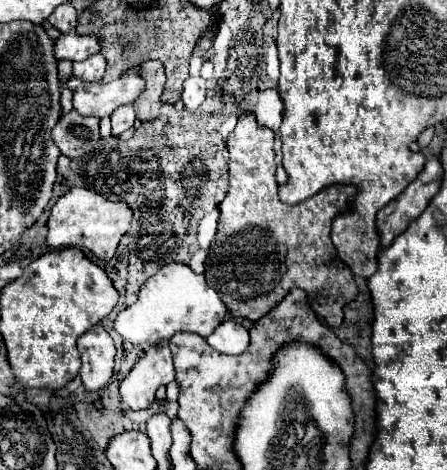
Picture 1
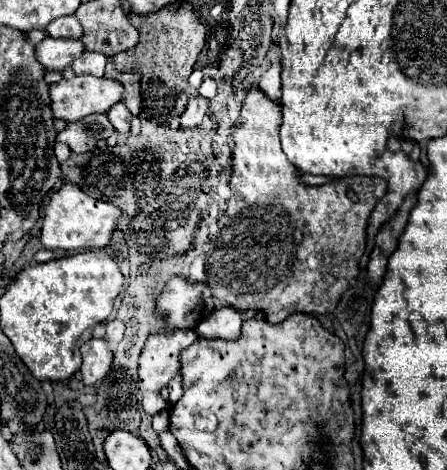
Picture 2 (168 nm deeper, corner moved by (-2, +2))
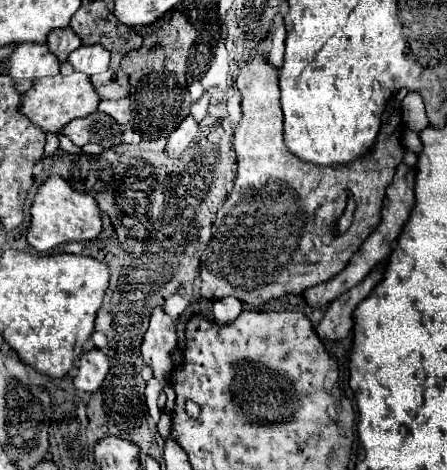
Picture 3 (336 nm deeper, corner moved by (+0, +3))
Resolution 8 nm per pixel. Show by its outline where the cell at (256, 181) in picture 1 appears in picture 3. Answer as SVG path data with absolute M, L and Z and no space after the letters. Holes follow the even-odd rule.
M256 54L248 58L238 72L236 86L242 94L242 118L234 128L234 148L238 154L238 172L234 180L234 190L224 202L222 210L216 214L212 226L212 238L202 252L200 262L200 294L208 300L220 300L226 296L236 296L246 304L260 306L270 298L280 298L288 292L300 296L306 288L328 282L336 274L340 274L354 252L362 246L362 242L376 230L380 224L380 210L386 194L386 186L392 182L396 166L402 162L404 144L400 138L398 152L398 130L402 136L402 106L392 106L394 96L388 98L386 110L390 118L382 122L376 142L372 150L350 164L344 166L316 166L300 160L284 146L284 128L282 128L282 110L280 110L280 88L278 88L278 68L268 62L264 54ZM348 198L354 200L354 222L346 234L334 236L334 222L346 210Z

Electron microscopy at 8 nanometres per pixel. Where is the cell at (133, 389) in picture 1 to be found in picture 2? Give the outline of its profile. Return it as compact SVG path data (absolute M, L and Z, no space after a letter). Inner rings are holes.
M178 329L176 333L168 333L168 331L160 331L160 333L154 333L148 337L144 349L142 349L142 355L140 355L140 361L138 361L138 387L140 387L140 393L142 393L142 407L148 415L156 415L160 411L164 411L168 407L168 401L164 401L160 397L160 389L168 385L170 379L174 379L180 371L180 365L178 365L178 355L182 349L186 349L188 345L192 345L194 341L198 339L198 335L190 329L182 331Z

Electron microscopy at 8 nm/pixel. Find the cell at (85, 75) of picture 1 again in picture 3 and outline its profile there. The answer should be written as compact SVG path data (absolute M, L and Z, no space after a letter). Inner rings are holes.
M80 46L68 56L68 62L74 66L76 72L92 76L106 72L110 62L110 52L102 46Z

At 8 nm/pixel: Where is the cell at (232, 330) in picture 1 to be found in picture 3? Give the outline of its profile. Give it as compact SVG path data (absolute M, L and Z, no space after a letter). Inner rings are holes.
M234 296L222 298L214 302L214 320L218 324L228 324L232 320L236 320L236 316L242 312L242 302Z

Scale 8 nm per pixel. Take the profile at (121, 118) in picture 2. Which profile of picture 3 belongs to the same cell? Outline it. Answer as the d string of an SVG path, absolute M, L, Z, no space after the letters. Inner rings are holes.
M122 98L122 100L100 100L98 110L104 112L104 114L110 114L120 124L128 124L130 118L132 118L132 111L128 104L130 104L128 98Z

